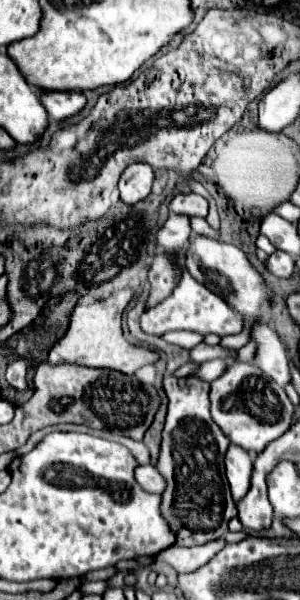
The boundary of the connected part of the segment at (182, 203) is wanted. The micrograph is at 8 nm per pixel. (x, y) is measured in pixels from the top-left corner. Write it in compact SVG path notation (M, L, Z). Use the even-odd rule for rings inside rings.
M196 193L176 195L170 201L170 209L174 213L186 213L190 217L206 217L208 215L208 201L202 195L196 195Z

